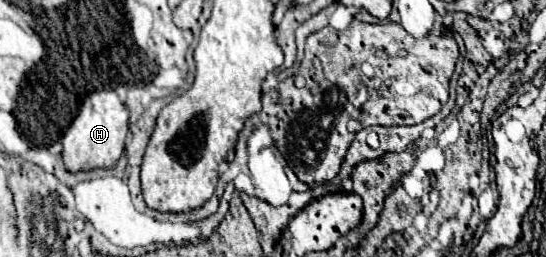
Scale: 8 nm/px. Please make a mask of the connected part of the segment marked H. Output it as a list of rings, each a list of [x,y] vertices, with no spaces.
[[[113,89],[95,91],[85,97],[79,115],[65,131],[63,143],[63,161],[65,169],[71,173],[89,171],[89,169],[111,169],[117,165],[125,149],[125,137],[129,131],[129,111],[119,101]]]

